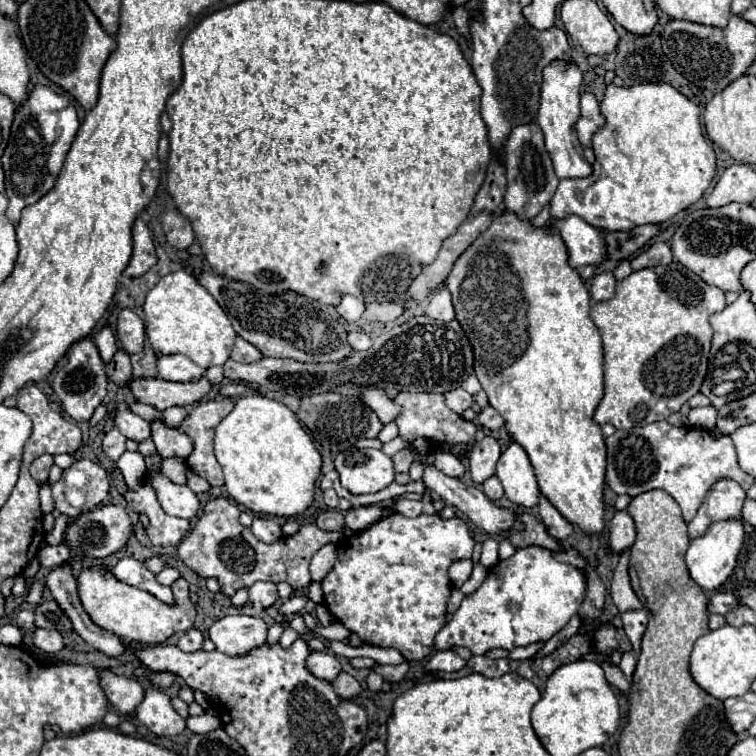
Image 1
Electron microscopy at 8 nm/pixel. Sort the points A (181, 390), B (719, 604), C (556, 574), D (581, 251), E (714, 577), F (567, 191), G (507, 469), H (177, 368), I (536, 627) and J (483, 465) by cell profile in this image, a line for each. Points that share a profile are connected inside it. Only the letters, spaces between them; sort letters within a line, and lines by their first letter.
A
B
C I
D
E
F
G
H
J

